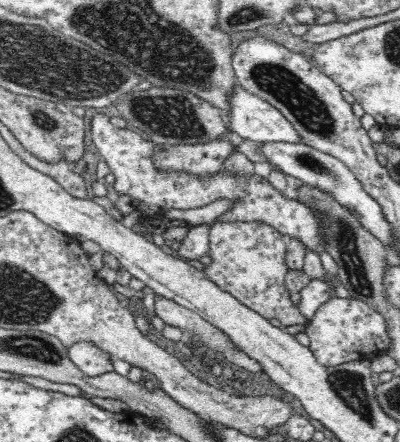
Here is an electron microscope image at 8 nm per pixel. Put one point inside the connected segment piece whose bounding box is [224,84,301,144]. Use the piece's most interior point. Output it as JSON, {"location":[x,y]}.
{"location":[248,116]}

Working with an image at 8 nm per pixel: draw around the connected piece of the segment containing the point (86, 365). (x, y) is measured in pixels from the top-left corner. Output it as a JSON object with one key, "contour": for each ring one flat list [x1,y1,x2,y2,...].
{"contour":[[80,342,69,349,71,361,85,376,96,377,112,371,112,364,108,358,112,357,89,342]]}

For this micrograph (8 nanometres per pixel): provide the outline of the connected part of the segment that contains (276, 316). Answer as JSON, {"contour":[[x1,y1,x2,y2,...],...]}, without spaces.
{"contour":[[216,222,209,229,209,245,207,255,211,262,205,264,201,270,210,282,218,289,232,295,236,301,246,308,262,315,266,320,278,320,284,327,305,326,308,323,298,304,291,299,291,291,286,289,285,276,288,270,286,265,286,238,276,232,271,226,261,222]]}

